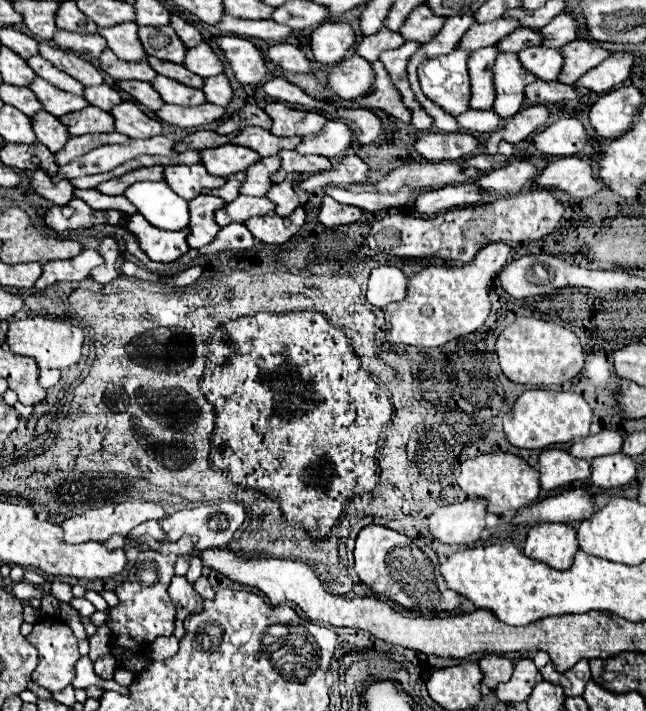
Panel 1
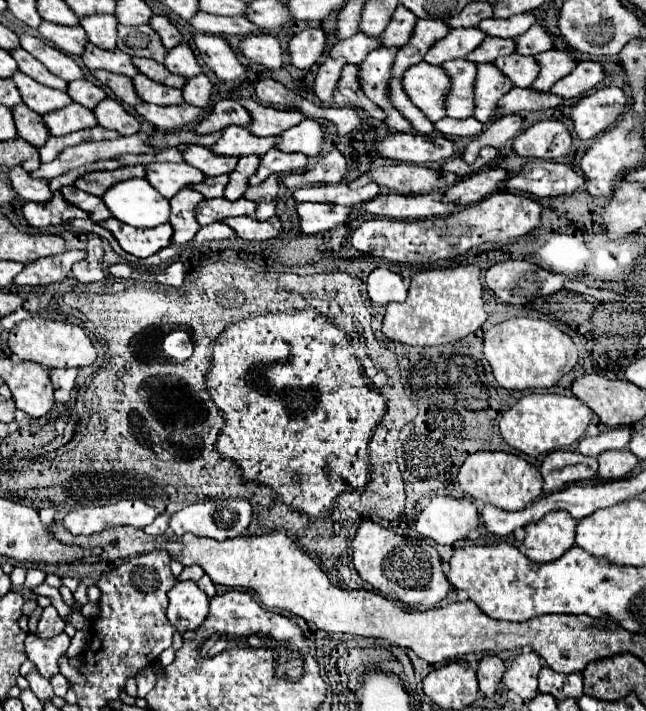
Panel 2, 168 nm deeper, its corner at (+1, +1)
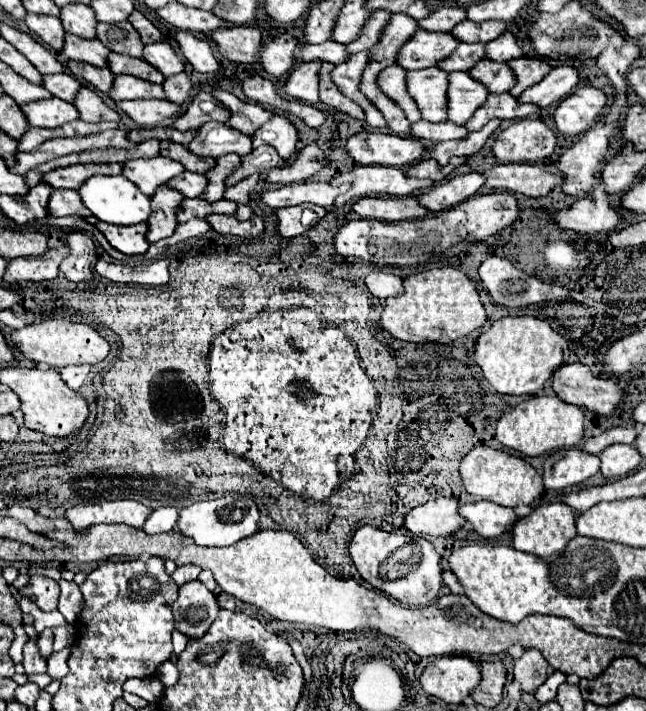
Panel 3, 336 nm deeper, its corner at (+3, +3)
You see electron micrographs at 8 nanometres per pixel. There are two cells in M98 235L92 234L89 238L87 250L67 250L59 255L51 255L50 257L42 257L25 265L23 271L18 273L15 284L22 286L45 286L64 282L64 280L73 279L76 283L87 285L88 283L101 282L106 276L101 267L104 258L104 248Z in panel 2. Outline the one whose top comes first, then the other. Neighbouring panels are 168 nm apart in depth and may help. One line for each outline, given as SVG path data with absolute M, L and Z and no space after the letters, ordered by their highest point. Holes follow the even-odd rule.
M92 234L86 250L86 258L79 263L75 263L72 267L71 279L81 285L88 283L101 282L106 276L101 267L104 258L104 248L98 235Z
M67 250L59 255L42 257L25 265L18 273L15 284L22 286L45 286L68 280L72 274L72 267L86 258L86 250Z

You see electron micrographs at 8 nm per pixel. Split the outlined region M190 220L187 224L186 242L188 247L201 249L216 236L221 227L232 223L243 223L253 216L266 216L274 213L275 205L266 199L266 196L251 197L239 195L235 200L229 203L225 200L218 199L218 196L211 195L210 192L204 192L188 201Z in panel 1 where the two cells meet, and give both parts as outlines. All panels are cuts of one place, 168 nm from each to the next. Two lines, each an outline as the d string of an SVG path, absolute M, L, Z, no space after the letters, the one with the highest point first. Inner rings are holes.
M204 192L188 201L190 220L187 224L186 242L188 247L201 249L216 236L221 226L214 221L215 209L221 208L227 202L218 196Z
M239 195L221 208L215 209L214 221L218 226L243 223L253 216L266 216L274 213L275 205L266 196L251 197Z

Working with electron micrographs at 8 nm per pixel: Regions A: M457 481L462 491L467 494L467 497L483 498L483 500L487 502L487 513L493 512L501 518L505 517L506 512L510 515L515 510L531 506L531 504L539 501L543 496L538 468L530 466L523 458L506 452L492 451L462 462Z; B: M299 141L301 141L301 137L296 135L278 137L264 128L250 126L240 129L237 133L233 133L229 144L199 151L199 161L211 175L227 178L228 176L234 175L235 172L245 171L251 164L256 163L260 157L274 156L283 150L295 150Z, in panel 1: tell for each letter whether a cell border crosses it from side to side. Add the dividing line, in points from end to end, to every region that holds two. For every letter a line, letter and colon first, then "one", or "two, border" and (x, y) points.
A: one
B: two, border (229, 144), (234, 143), (250, 147), (260, 156)

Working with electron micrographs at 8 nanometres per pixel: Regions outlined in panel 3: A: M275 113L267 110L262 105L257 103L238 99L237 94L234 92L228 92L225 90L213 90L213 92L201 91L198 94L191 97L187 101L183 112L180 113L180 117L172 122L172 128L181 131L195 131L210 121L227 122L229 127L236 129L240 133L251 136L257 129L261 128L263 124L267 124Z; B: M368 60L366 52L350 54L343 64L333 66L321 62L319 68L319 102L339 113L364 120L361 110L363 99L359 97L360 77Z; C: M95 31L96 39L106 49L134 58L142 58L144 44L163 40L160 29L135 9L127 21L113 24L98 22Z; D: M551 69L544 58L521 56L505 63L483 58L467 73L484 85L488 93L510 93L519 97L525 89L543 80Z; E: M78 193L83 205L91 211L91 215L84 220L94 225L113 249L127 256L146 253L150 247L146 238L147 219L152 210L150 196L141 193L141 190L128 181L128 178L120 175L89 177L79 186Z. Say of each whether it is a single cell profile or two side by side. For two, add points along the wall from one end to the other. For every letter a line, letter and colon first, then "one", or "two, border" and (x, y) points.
A: two, border (212, 92), (214, 97), (230, 113), (227, 121)
B: two, border (334, 66), (329, 74), (330, 80), (358, 105)
C: two, border (127, 20), (136, 32), (143, 44)
D: two, border (507, 62), (506, 64), (515, 78), (515, 82), (508, 92)
E: two, border (91, 214), (111, 224), (127, 225), (141, 221), (146, 222)

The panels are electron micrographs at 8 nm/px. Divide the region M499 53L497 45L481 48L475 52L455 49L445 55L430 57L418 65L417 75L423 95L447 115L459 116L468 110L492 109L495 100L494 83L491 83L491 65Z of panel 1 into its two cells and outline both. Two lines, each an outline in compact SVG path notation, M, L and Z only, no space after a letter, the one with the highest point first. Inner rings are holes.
M497 45L471 52L467 57L467 75L470 75L470 100L467 107L472 111L492 109L495 100L494 83L491 83L491 65L499 53Z
M455 49L445 55L430 57L418 65L417 75L423 95L447 115L459 116L471 108L467 107L470 100L470 75L467 75L467 57L471 52Z

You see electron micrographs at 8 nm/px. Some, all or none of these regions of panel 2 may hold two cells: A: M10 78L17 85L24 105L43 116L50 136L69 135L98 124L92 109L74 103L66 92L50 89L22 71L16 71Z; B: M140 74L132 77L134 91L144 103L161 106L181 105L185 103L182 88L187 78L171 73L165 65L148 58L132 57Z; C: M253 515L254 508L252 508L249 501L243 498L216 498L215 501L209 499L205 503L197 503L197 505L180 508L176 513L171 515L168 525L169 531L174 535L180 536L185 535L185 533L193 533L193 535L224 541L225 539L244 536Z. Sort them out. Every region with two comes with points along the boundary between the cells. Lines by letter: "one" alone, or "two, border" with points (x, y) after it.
A: two, border (73, 103), (71, 102), (62, 108), (42, 115)
B: two, border (140, 72), (159, 82), (181, 89)
C: one

